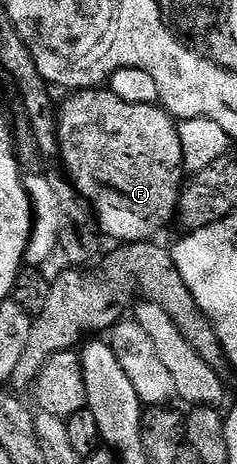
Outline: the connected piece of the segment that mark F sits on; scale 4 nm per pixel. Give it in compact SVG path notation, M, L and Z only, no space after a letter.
M94 87L74 92L65 102L60 102L57 115L59 127L59 143L61 144L60 160L65 161L64 172L73 183L74 189L80 196L88 201L89 206L97 214L97 224L100 225L102 234L106 238L114 237L117 243L132 243L134 241L147 241L156 238L156 233L168 223L169 220L178 216L177 205L181 202L181 187L183 178L186 176L185 160L183 159L183 143L179 143L178 122L165 112L160 104L136 105L135 103L123 103L119 95L115 95L107 87Z

